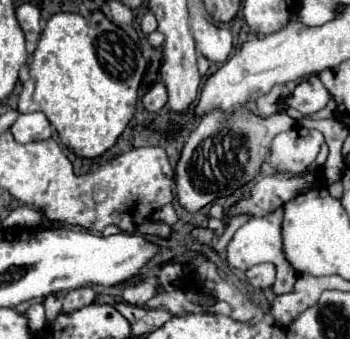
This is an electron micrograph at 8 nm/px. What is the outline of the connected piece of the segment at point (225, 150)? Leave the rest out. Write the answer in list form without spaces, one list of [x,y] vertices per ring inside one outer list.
[[[235,107],[231,115],[223,115],[221,111],[205,115],[199,125],[189,131],[177,161],[173,193],[177,195],[179,205],[195,213],[217,197],[231,195],[237,187],[251,181],[259,173],[261,163],[267,161],[271,139],[277,133],[289,131],[293,125],[295,121],[285,113],[275,113],[273,117],[263,119],[245,107]]]

